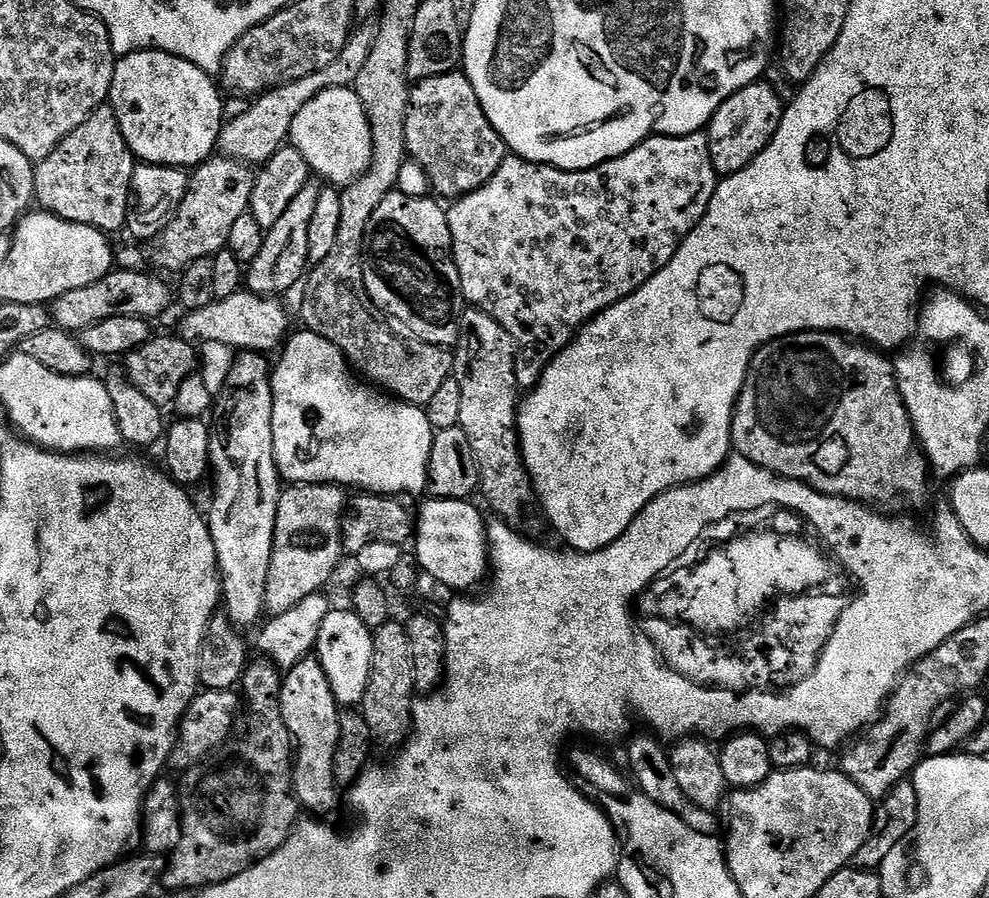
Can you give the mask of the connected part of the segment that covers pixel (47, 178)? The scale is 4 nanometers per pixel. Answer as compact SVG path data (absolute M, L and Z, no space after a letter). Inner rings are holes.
M112 107L99 108L78 130L62 138L50 158L35 165L35 203L66 222L97 228L105 234L113 234L119 228L121 231L128 223L128 203L137 163L126 138L122 138Z

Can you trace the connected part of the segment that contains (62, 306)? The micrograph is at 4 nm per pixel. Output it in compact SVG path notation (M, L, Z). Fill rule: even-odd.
M124 268L113 270L102 278L98 278L98 282L90 282L90 286L82 286L78 290L70 290L66 294L59 296L51 305L50 311L55 327L64 329L69 334L79 334L84 332L90 326L94 326L98 322L106 322L106 318L142 318L143 320L155 321L155 316L160 316L168 307L174 304L174 288L167 284L164 280L159 280L156 276L147 276L144 272L131 272L130 269Z

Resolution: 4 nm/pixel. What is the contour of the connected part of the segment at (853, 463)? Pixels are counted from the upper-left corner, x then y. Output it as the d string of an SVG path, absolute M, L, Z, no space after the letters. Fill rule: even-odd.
M795 332L792 336L783 336L777 340L769 340L767 344L763 344L754 354L754 358L748 367L746 374L746 382L740 391L740 397L736 400L736 407L732 410L732 447L741 456L745 456L750 462L754 462L758 466L762 466L766 470L770 470L775 476L781 476L787 480L797 480L806 486L810 486L814 490L818 490L827 496L841 496L847 500L859 500L861 504L875 506L880 510L892 510L888 508L920 508L928 500L928 472L930 473L930 465L921 449L918 447L916 439L916 431L912 428L912 419L904 405L904 399L900 393L900 387L896 381L896 365L891 359L887 360L883 351L877 350L871 346L865 346L860 342L853 342L849 337L840 335L839 332Z

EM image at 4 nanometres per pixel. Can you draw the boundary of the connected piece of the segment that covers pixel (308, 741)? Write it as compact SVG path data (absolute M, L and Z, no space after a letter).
M309 654L298 661L292 668L283 673L280 682L280 705L282 718L286 722L286 730L290 730L294 745L292 762L292 794L297 805L304 808L332 808L341 803L342 792L334 778L334 754L338 750L341 705L337 704L330 690L330 682L326 678L326 670L322 670L322 662L315 655Z

